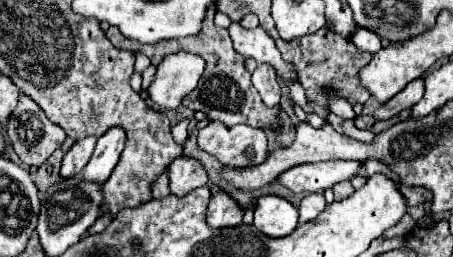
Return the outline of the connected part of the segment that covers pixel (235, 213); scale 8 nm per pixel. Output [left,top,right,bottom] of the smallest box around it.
[207,191,245,227]

